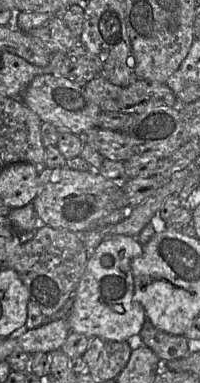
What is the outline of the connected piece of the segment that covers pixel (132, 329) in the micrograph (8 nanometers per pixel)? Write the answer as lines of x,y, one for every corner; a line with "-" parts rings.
125,235
107,236
93,252
89,252
67,318
71,332
118,342
127,342
129,337
140,334
146,314
134,300
131,261
142,252
142,245
137,239

